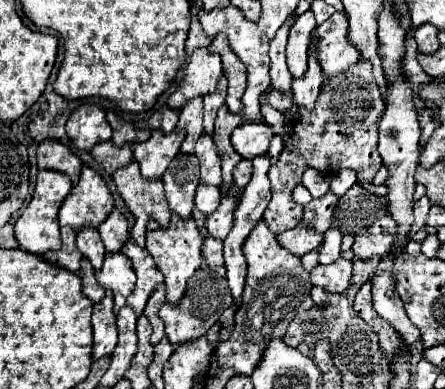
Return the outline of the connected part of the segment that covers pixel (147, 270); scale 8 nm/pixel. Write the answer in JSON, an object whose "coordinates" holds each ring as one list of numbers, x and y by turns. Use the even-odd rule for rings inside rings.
{"coordinates":[[130,239,122,247,122,253,130,257,132,267,136,271,136,275,138,275,138,281,134,285,134,291,128,295,128,305,134,309,136,315,142,315,144,305,146,305,150,293,154,291,156,285,162,283,162,273,156,267,156,263,150,257,150,253,144,247,140,247,134,239]]}

